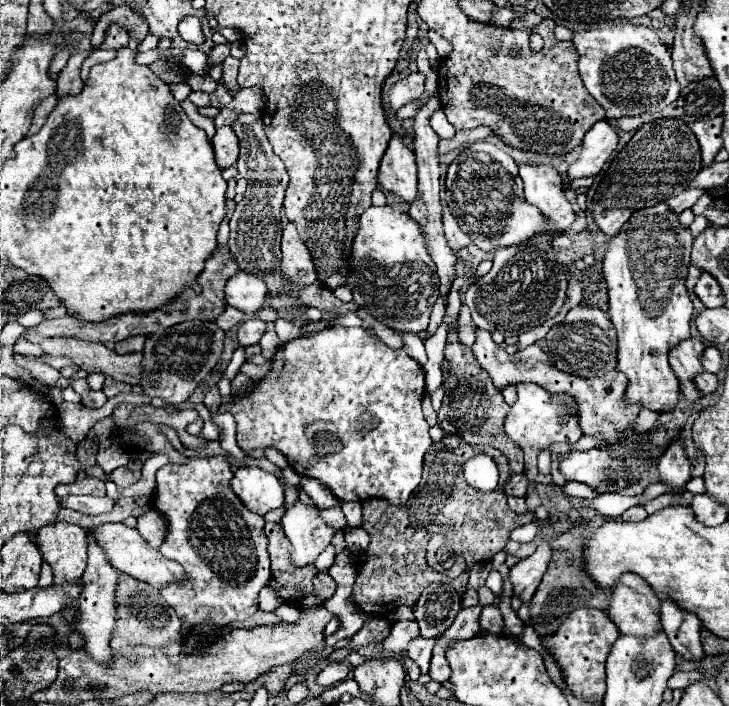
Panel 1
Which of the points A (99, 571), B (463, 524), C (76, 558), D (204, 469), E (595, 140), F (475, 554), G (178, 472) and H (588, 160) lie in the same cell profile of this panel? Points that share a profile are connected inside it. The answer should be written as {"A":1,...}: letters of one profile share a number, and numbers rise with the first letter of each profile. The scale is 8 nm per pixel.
{"A":1,"B":2,"C":3,"D":4,"E":5,"F":2,"G":4,"H":5}

